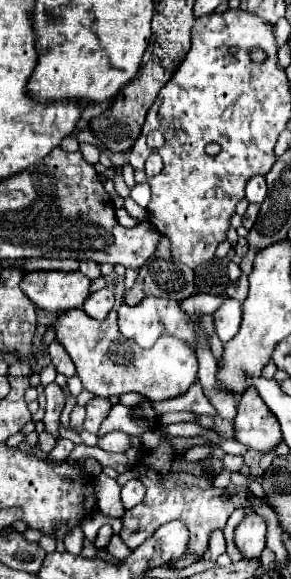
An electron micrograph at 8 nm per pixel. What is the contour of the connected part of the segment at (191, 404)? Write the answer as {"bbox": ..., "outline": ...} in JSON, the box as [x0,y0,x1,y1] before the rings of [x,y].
{"bbox":[155,381,217,415],"outline":[[[199,381],[193,383],[193,387],[169,401],[161,401],[155,403],[155,409],[159,413],[167,413],[167,411],[191,411],[191,413],[199,413],[199,415],[217,415],[217,409],[211,405],[211,401],[203,395],[203,389],[199,385]]]}

